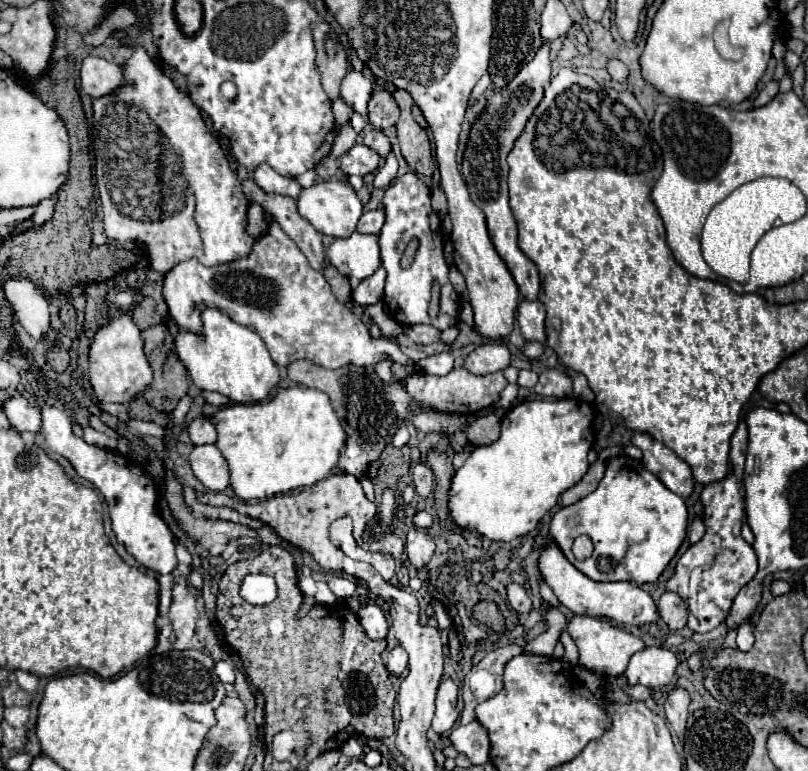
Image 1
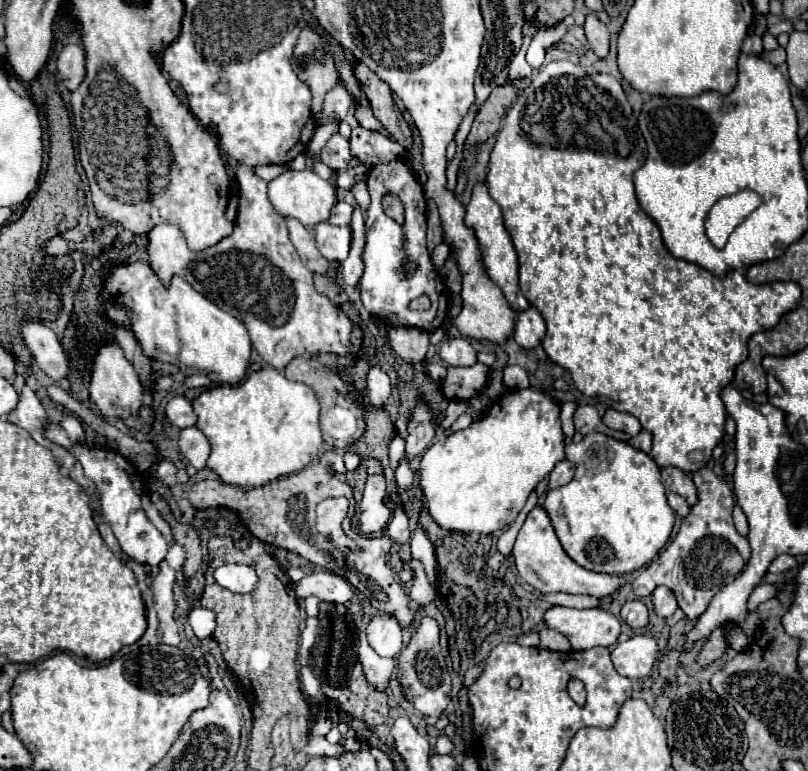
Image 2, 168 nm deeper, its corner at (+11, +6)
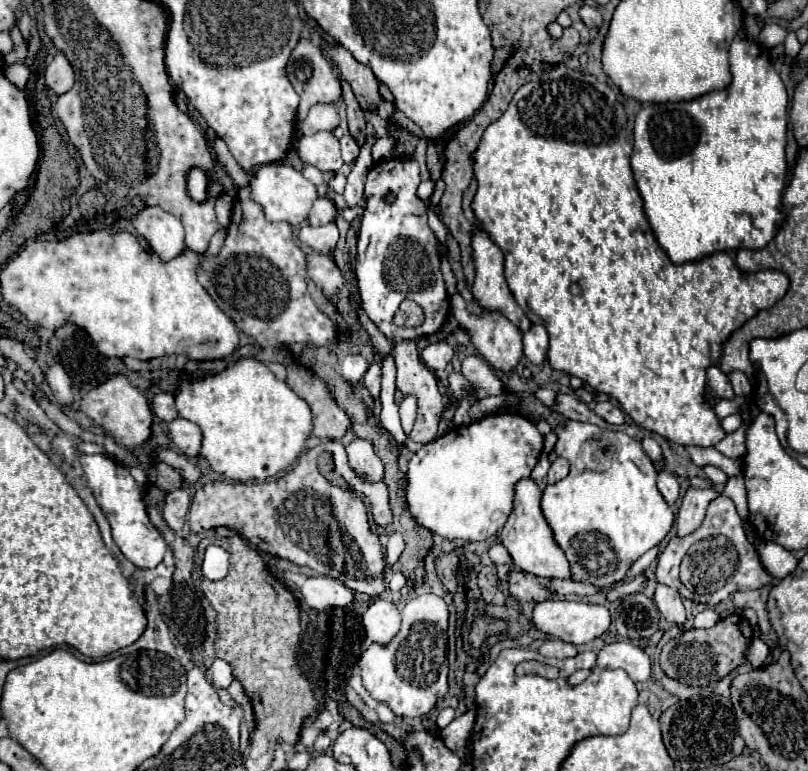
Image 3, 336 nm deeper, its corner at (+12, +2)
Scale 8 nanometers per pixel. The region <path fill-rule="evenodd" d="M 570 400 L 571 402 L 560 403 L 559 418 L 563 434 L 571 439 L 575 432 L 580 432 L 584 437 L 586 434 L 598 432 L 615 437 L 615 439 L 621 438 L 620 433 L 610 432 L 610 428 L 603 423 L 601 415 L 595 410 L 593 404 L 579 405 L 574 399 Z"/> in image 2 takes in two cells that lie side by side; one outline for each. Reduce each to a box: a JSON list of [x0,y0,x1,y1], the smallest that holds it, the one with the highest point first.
[[559,399,579,439],[574,404,621,438]]

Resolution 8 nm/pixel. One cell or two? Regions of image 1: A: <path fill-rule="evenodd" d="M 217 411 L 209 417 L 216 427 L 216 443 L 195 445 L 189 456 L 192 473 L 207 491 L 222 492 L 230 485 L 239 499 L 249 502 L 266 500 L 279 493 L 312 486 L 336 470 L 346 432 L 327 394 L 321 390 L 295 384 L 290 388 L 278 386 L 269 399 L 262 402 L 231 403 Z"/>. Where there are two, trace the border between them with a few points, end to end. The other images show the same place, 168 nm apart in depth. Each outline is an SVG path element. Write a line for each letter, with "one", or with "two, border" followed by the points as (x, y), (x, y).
A: two, border (215, 443), (227, 463), (229, 484)

